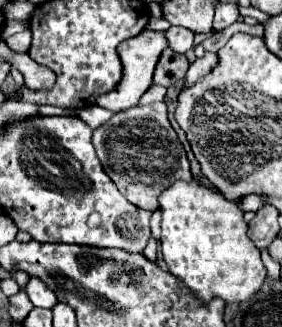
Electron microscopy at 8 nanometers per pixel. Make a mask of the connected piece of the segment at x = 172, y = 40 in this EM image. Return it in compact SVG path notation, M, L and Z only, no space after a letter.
M171 26L167 30L169 48L173 48L179 54L185 54L193 48L193 38L195 38L195 34L191 30L185 30L183 26Z

